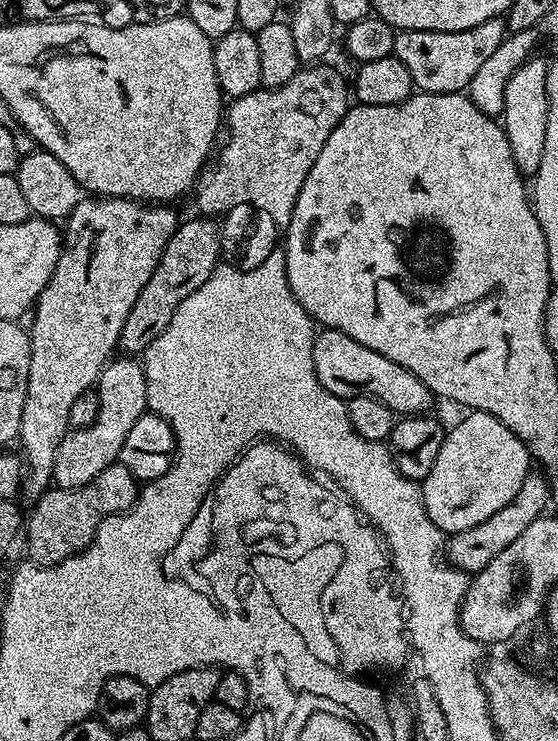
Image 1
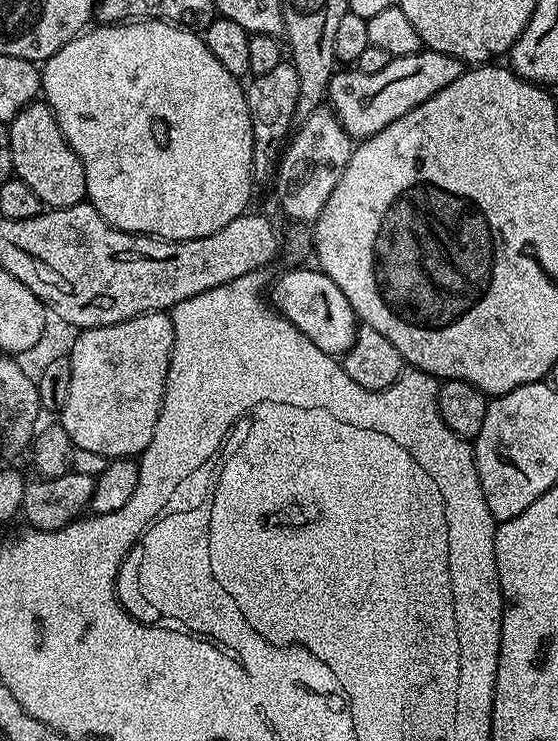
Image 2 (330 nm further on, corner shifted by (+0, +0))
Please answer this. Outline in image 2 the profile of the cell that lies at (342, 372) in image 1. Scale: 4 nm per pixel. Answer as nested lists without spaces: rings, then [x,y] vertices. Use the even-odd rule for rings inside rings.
[[[292,268],[282,273],[273,284],[271,281],[270,303],[281,316],[298,326],[298,330],[302,330],[302,334],[306,334],[306,338],[318,346],[318,350],[340,358],[356,340],[356,311],[350,302],[346,302],[346,294],[342,294],[342,290],[330,282],[325,272],[312,268]]]

